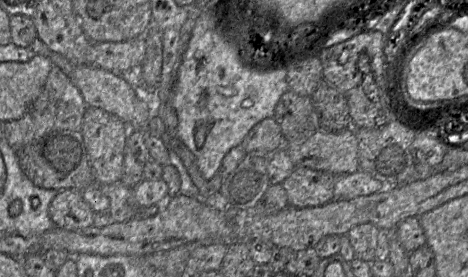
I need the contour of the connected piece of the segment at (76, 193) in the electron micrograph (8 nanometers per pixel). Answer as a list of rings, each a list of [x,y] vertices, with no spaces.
[[[62,190],[51,202],[50,215],[56,227],[79,230],[93,226],[96,212],[83,198],[83,190]]]

